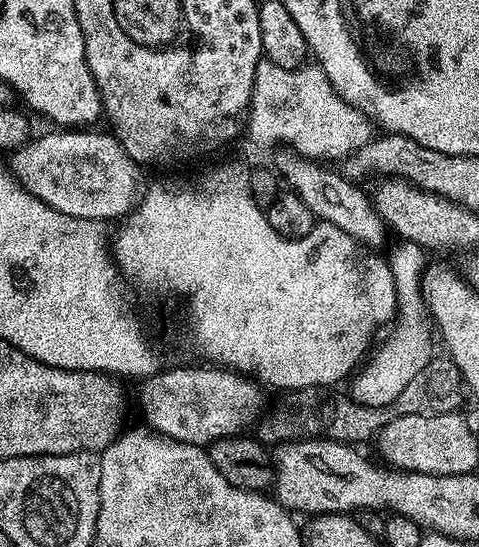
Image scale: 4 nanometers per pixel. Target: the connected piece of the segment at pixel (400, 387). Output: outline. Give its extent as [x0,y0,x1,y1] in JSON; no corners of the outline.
[348,239,436,406]

